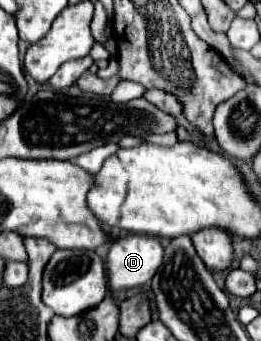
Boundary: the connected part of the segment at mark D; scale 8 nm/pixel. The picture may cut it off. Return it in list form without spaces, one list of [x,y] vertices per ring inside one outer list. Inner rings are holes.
[[[125,235],[111,243],[105,269],[111,291],[131,289],[151,281],[163,261],[163,247],[151,235]]]

